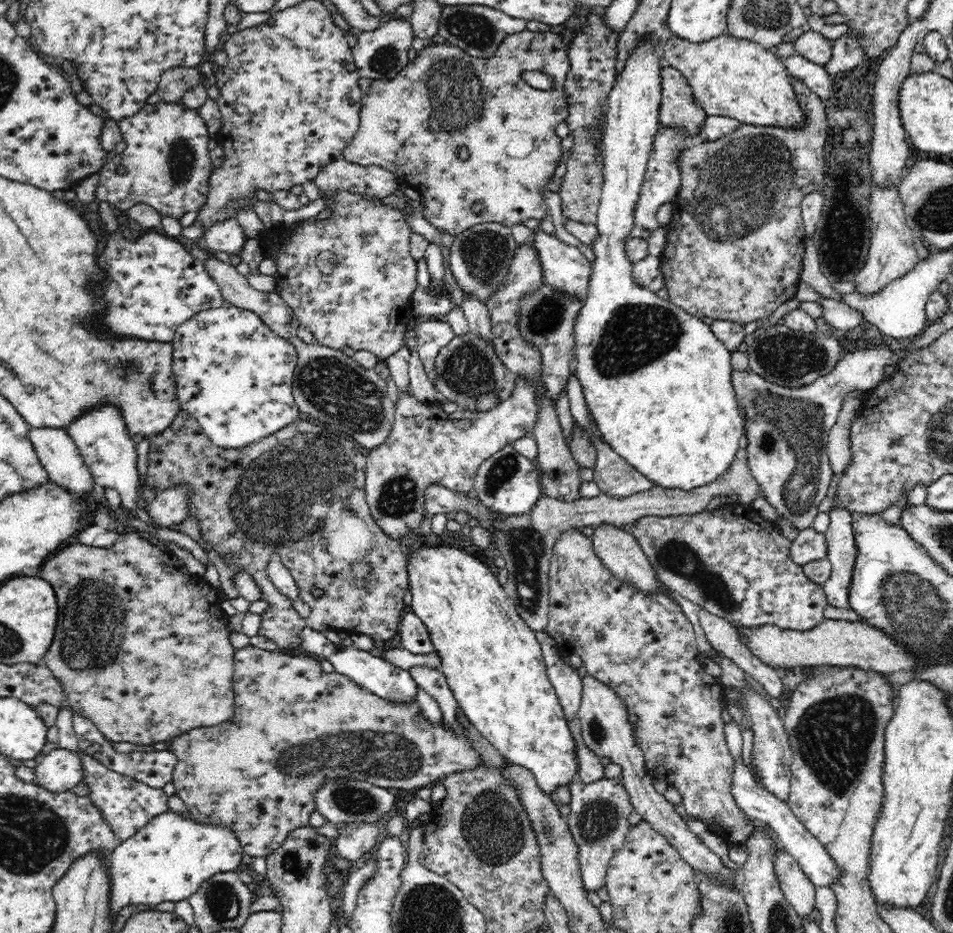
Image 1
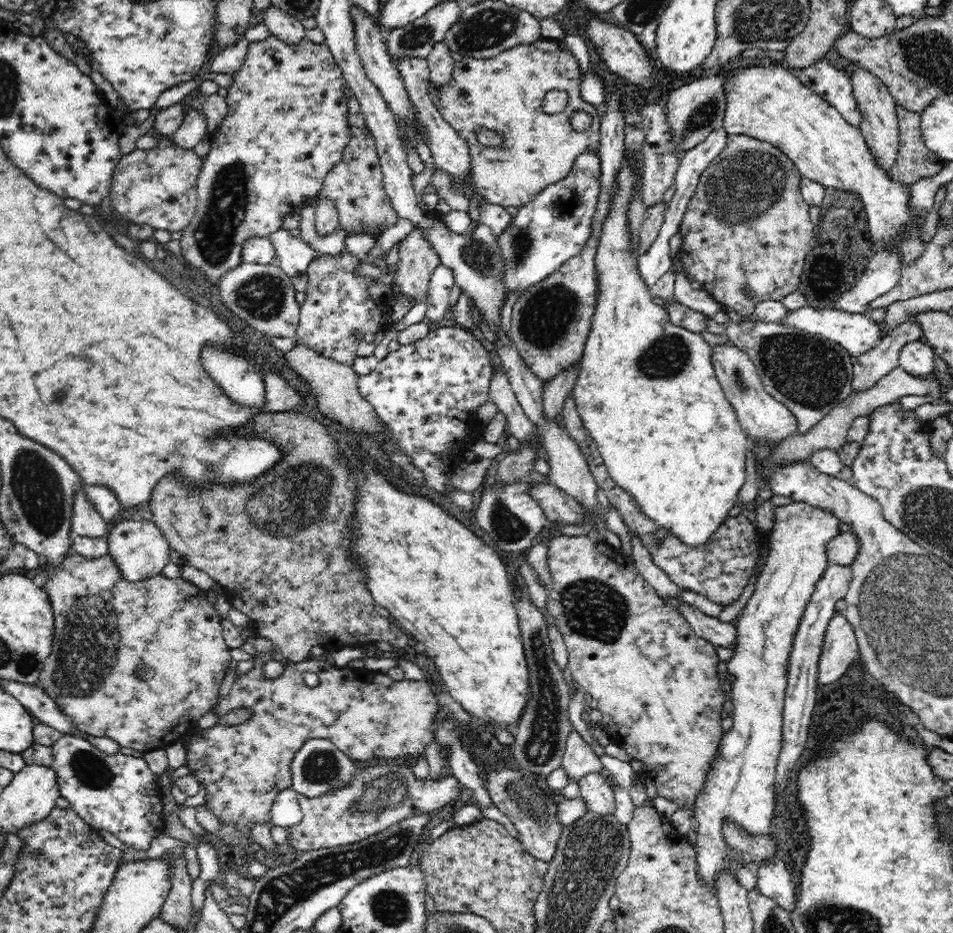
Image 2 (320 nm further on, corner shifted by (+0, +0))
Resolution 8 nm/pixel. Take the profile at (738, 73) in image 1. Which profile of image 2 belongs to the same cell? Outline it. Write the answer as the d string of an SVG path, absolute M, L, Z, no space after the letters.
M747 66L729 72L725 82L725 93L728 97L725 117L722 126L727 136L746 135L758 140L766 141L780 149L790 161L796 165L802 177L822 185L828 194L838 191L854 192L862 203L869 222L870 241L876 246L875 250L884 249L890 253L900 255L900 270L916 262L925 251L927 243L921 234L925 227L926 214L919 214L909 198L911 185L904 184L891 176L891 171L883 168L877 158L869 150L868 143L862 131L851 125L834 106L818 96L807 87L798 77L792 75L785 66Z

